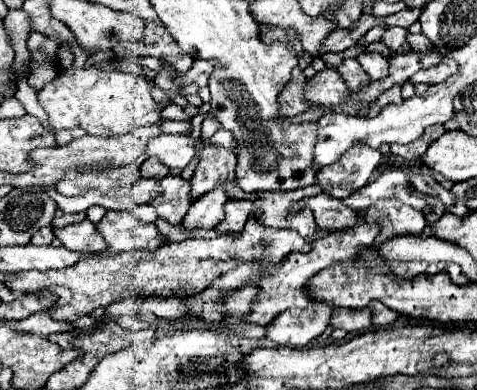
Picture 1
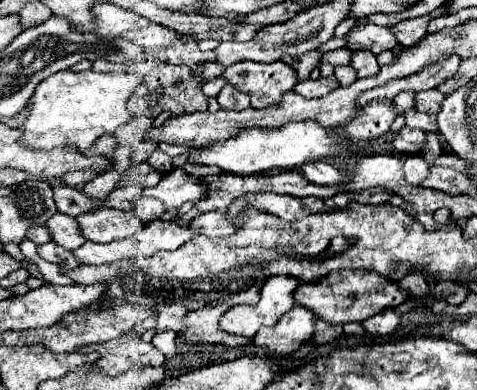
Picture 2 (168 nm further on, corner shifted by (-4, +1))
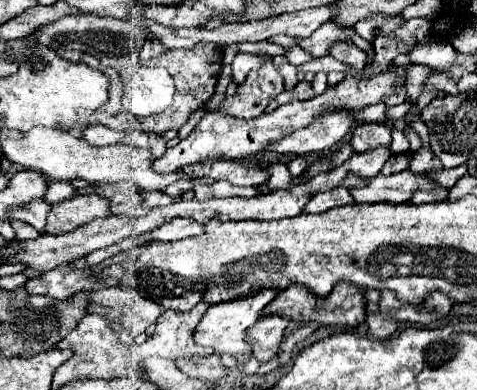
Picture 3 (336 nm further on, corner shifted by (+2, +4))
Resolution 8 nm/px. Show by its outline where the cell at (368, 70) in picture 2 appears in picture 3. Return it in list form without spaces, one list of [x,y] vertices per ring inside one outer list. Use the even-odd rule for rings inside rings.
[[[339,41],[339,43],[333,43],[333,47],[329,49],[329,55],[333,55],[337,61],[345,63],[347,67],[353,67],[353,69],[363,69],[365,65],[365,51],[361,51],[359,47],[355,47],[353,43],[349,41]]]

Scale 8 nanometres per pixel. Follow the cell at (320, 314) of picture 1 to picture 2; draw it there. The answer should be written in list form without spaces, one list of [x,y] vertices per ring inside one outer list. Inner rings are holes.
[[[293,306],[285,312],[275,326],[259,330],[253,344],[267,350],[269,354],[291,354],[303,346],[315,334],[317,316],[305,306]]]

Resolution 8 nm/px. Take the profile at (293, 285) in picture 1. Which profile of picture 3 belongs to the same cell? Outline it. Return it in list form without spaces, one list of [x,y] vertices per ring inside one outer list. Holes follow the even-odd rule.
[[[259,291],[251,297],[243,297],[243,299],[235,299],[229,303],[219,303],[219,305],[211,305],[203,319],[199,321],[199,325],[193,331],[193,341],[197,345],[203,347],[211,347],[215,353],[219,355],[231,355],[233,359],[239,359],[241,363],[245,363],[249,359],[249,345],[245,343],[245,331],[259,321],[259,313],[263,311],[263,307],[267,303],[271,303],[275,299],[277,291]]]

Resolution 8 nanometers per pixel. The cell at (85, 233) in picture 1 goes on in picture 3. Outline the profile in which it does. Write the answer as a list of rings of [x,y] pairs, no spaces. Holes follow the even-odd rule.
[[[35,199],[31,203],[27,203],[25,207],[11,207],[7,211],[9,219],[19,219],[23,223],[33,225],[39,233],[45,233],[45,219],[49,213],[49,203],[45,203],[43,199]]]

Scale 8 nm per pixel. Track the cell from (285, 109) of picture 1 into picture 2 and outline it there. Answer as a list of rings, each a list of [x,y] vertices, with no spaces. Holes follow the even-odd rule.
[[[281,60],[273,64],[237,62],[225,68],[221,76],[243,92],[249,92],[253,108],[277,106],[281,98],[297,84],[297,72]]]

